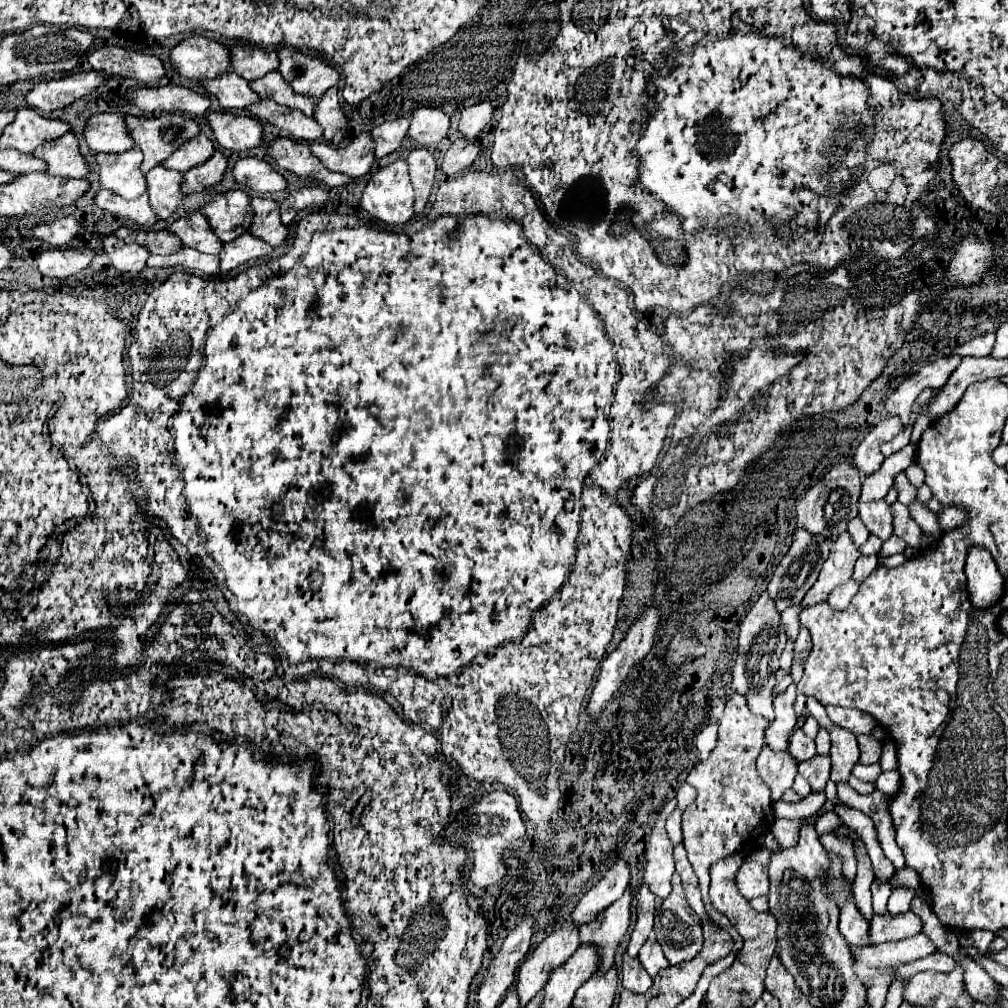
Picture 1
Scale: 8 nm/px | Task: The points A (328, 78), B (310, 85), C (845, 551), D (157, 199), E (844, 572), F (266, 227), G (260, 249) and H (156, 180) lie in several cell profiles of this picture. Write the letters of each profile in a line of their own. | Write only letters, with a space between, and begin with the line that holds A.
A B
C E
D H
F
G

